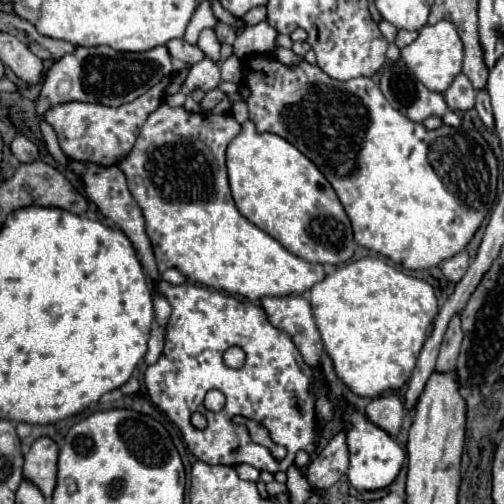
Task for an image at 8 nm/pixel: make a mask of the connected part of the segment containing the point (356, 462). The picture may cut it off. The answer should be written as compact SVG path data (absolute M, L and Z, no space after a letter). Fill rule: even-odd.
M351 408L345 412L345 420L347 420L347 442L349 442L349 454L351 454L351 462L347 470L349 482L359 492L387 488L403 468L403 462L405 462L403 448L389 434L385 434L385 430L381 430L379 426L373 426L373 422L369 422L363 414L357 414Z

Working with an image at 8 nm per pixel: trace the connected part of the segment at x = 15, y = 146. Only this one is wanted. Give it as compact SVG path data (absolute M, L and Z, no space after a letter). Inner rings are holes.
M21 134L13 140L11 150L13 150L13 154L15 154L15 158L17 158L19 162L33 162L33 160L37 160L37 156L39 156L37 146L35 146L31 140L27 140L25 136L21 136Z

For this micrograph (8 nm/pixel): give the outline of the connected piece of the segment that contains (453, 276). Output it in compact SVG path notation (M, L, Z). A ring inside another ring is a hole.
M465 250L459 252L457 256L453 256L453 258L449 258L449 260L445 260L445 262L439 264L439 268L443 270L443 274L445 274L445 278L449 282L459 282L463 278L467 266L469 266L469 256L467 256Z

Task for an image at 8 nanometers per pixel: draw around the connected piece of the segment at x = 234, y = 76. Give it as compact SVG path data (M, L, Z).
M231 54L223 64L221 64L221 78L227 82L241 82L241 58Z

